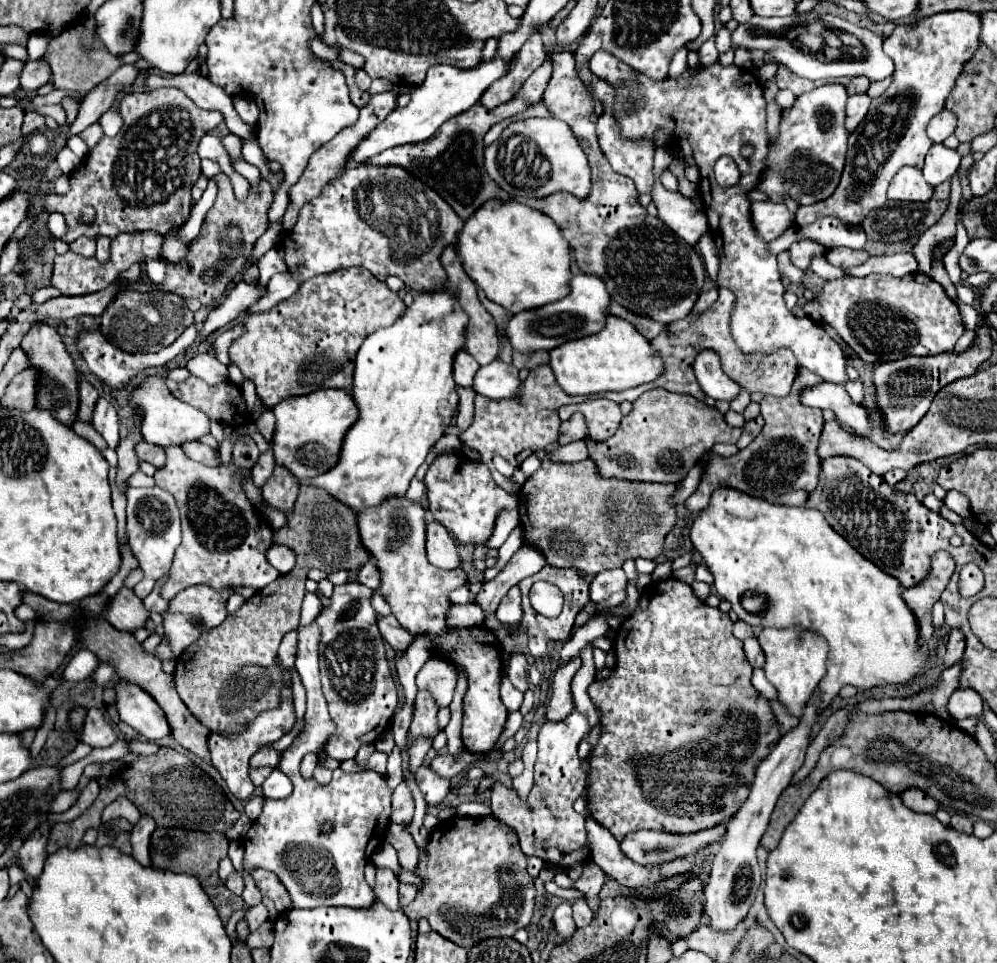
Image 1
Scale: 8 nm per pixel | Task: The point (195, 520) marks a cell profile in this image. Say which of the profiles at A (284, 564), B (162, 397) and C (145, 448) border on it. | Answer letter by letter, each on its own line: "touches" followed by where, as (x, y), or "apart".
A: touches (268, 560)
B: touches (172, 445)
C: touches (165, 460)

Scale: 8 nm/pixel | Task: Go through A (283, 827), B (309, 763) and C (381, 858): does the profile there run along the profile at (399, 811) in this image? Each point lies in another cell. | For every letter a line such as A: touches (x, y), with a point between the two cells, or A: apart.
A: touches (391, 806)
B: apart
C: apart

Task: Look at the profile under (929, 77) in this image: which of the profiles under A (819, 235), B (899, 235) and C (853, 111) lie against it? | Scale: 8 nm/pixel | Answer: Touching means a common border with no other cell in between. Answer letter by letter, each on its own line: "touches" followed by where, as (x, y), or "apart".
A: touches (827, 217)
B: touches (872, 210)
C: touches (864, 116)

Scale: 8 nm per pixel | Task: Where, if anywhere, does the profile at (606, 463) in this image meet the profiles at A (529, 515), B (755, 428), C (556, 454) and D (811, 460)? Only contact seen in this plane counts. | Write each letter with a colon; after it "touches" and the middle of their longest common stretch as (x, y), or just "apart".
A: touches (624, 479)
B: touches (739, 436)
C: touches (586, 447)
D: touches (704, 453)

